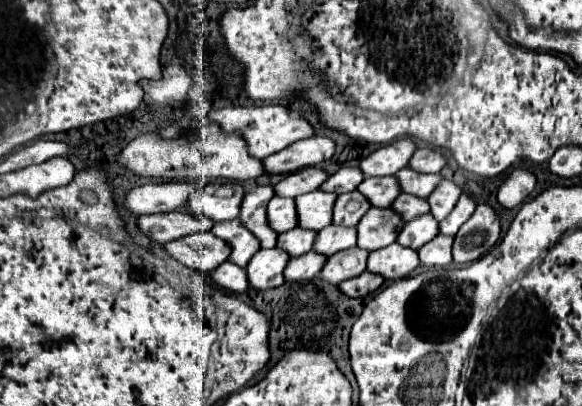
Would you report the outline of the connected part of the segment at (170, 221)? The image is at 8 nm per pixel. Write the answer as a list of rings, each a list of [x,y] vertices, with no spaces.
[[[172,211],[172,213],[160,213],[160,215],[140,215],[138,225],[142,233],[150,235],[158,243],[176,241],[180,237],[186,237],[190,233],[210,231],[214,225],[212,219],[194,219],[190,213]]]

